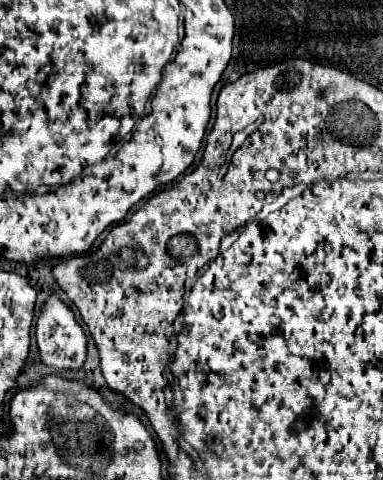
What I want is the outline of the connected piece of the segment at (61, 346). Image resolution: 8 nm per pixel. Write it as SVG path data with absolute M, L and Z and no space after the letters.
M52 291L48 295L46 303L42 305L42 313L36 321L36 341L38 341L38 349L40 349L40 359L46 365L52 365L54 371L80 369L84 365L84 359L86 359L84 331L82 331L80 323L74 319L72 309L64 301L60 301L56 291Z

